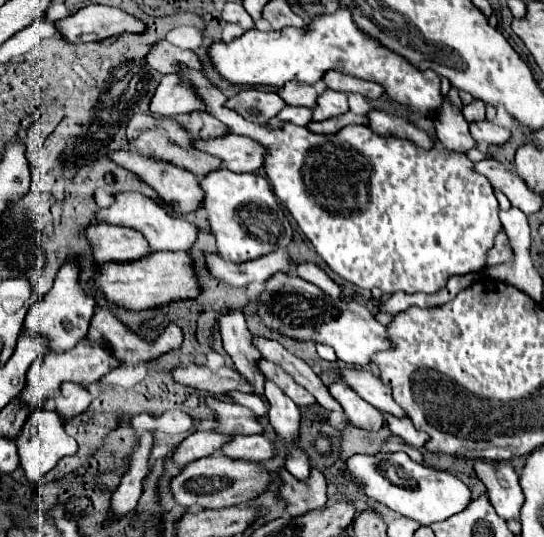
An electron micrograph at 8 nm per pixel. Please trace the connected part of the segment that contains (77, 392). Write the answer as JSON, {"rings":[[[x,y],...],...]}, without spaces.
{"rings":[[[67,381],[67,383],[63,383],[59,397],[55,397],[51,405],[55,407],[57,413],[71,419],[73,415],[83,413],[89,407],[89,403],[91,403],[91,395],[89,395],[87,387]]]}

